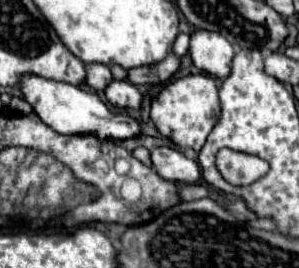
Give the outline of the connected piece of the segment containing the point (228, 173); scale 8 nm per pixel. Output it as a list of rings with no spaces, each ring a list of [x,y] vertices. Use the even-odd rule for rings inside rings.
[[[225,148],[217,152],[217,170],[227,182],[235,186],[247,186],[259,180],[261,176],[265,176],[269,170],[269,164],[259,156]]]

